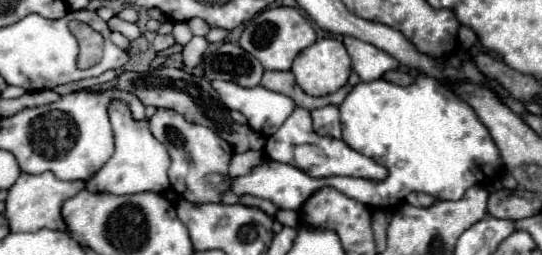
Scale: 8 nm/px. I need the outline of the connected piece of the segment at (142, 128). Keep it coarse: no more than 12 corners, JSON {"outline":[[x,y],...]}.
{"outline":[[121,101],[109,105],[115,153],[91,193],[165,193],[169,155]]}

